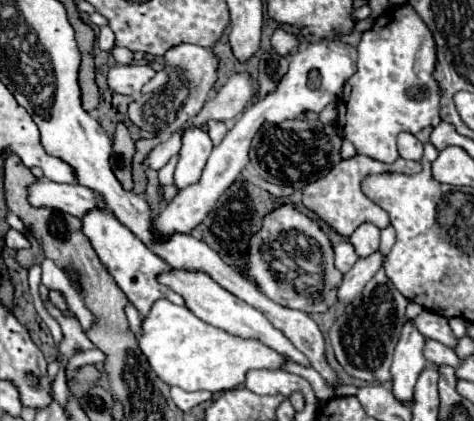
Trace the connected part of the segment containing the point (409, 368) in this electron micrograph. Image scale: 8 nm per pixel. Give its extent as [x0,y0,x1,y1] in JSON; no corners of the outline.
[391,301,427,405]

